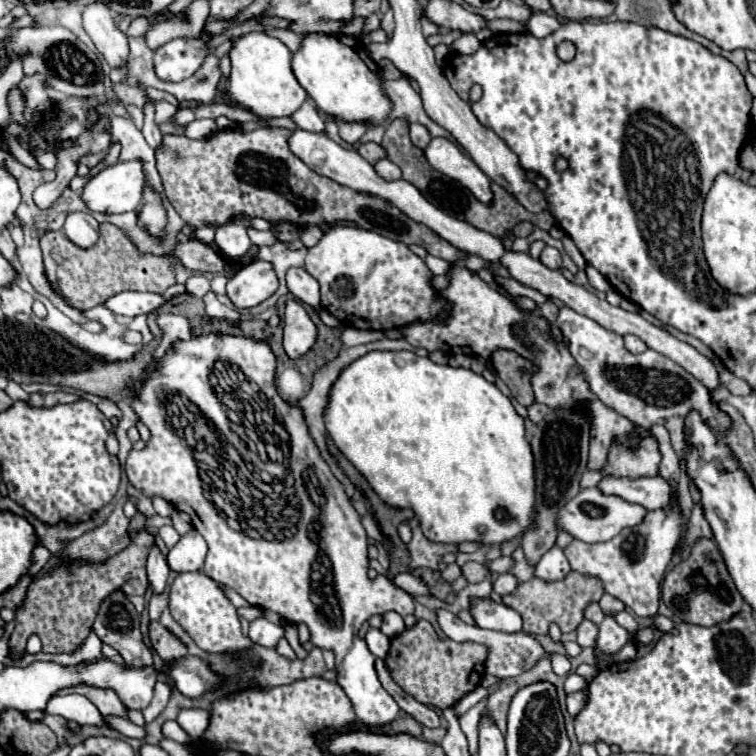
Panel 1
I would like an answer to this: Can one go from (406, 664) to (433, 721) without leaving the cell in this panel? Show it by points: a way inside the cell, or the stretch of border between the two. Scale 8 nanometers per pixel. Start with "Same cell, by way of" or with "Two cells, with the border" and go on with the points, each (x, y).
Two cells, with the border (385, 660), (393, 681), (405, 693), (414, 697), (419, 703), (436, 708), (440, 712)

